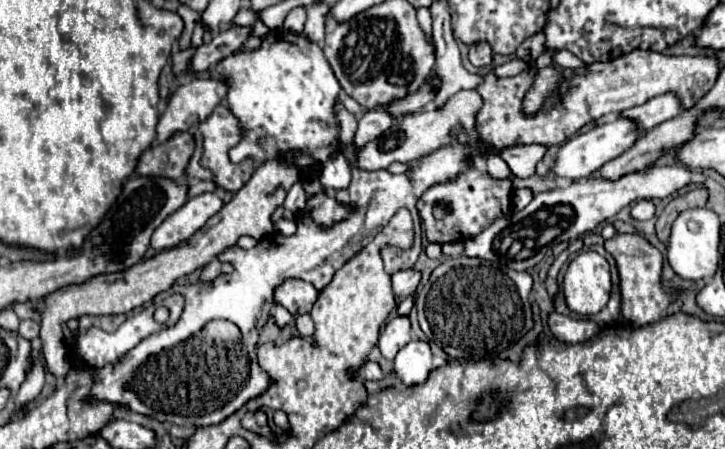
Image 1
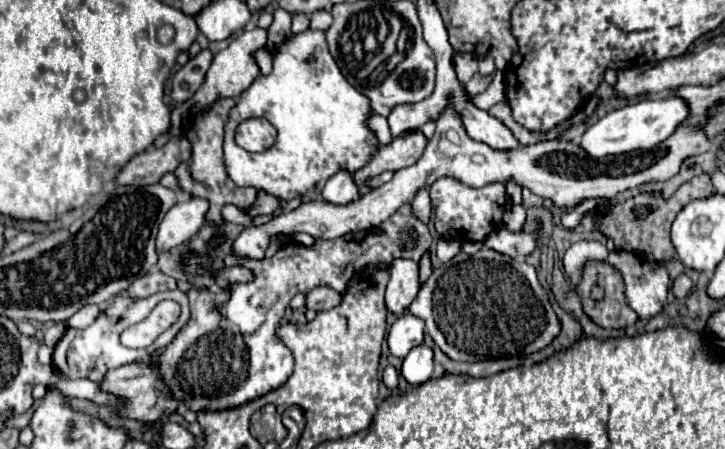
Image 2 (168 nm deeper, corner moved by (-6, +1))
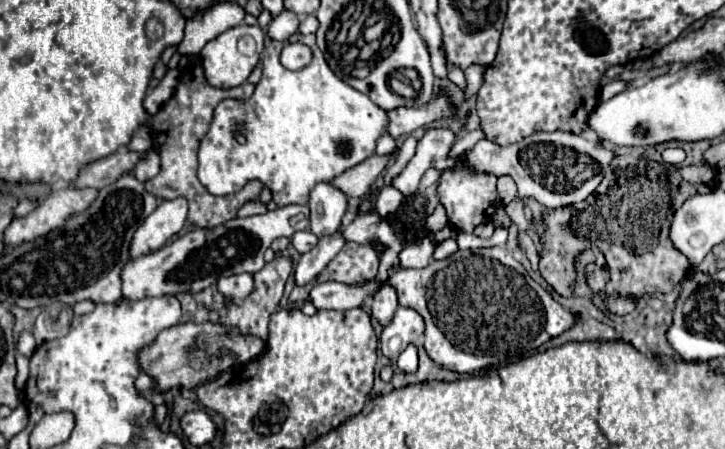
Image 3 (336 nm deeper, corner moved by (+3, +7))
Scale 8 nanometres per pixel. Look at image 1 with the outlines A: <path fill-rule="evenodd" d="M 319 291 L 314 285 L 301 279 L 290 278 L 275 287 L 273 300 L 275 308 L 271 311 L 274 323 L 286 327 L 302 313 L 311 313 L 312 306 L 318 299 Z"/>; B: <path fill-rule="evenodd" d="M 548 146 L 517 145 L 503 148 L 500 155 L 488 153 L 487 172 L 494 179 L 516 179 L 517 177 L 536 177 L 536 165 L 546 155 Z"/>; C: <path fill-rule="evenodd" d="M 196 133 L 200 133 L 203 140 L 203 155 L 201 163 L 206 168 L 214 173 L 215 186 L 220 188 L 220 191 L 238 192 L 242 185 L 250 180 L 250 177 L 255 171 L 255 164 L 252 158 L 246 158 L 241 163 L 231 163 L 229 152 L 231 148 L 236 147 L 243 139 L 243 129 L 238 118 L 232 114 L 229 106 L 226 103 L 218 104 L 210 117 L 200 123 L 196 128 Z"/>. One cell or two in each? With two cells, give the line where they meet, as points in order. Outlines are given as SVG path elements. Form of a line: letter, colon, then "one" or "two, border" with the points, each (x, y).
A: two, border (275, 304), (281, 304), (295, 318)
B: two, border (500, 155), (507, 167), (514, 178)
C: one

